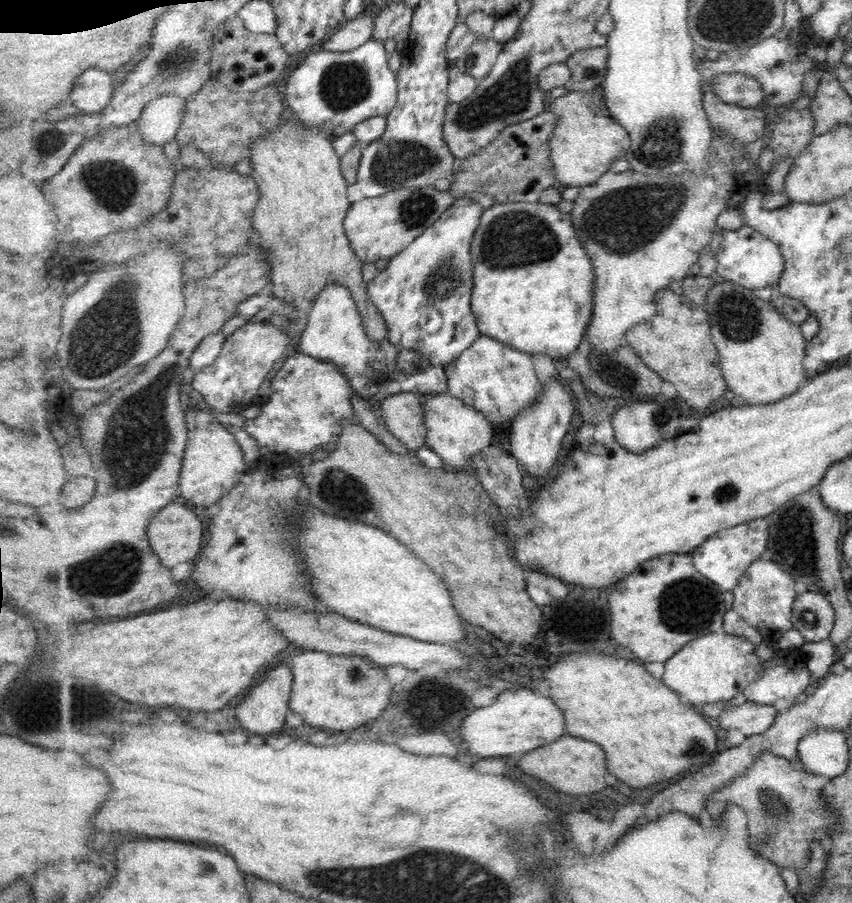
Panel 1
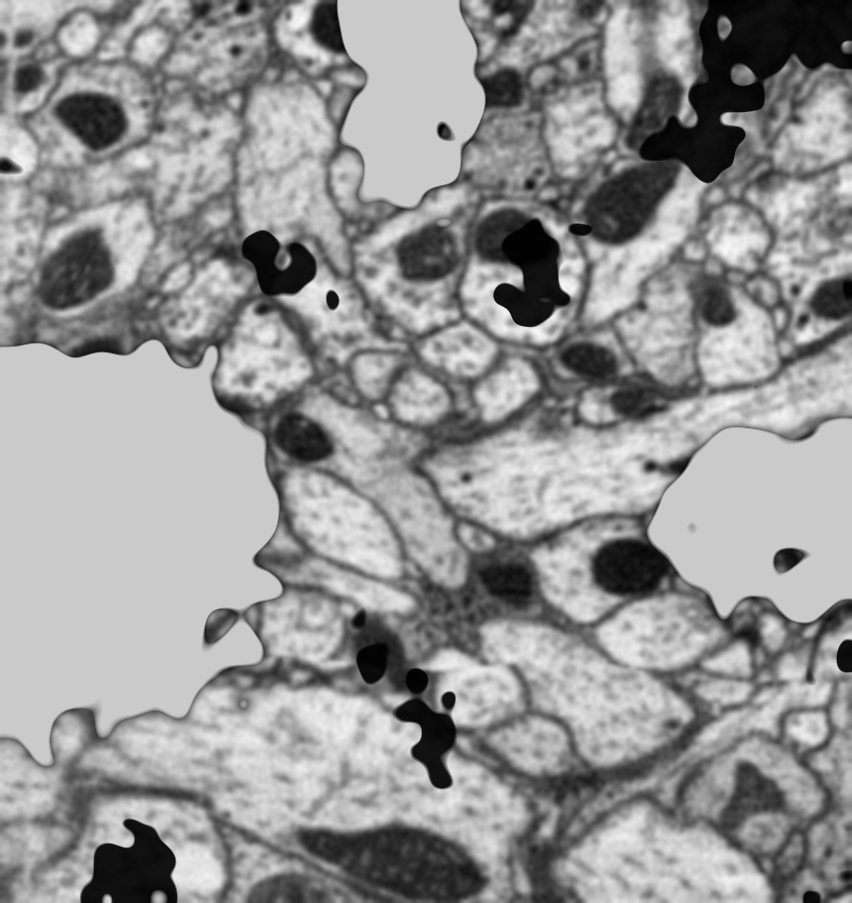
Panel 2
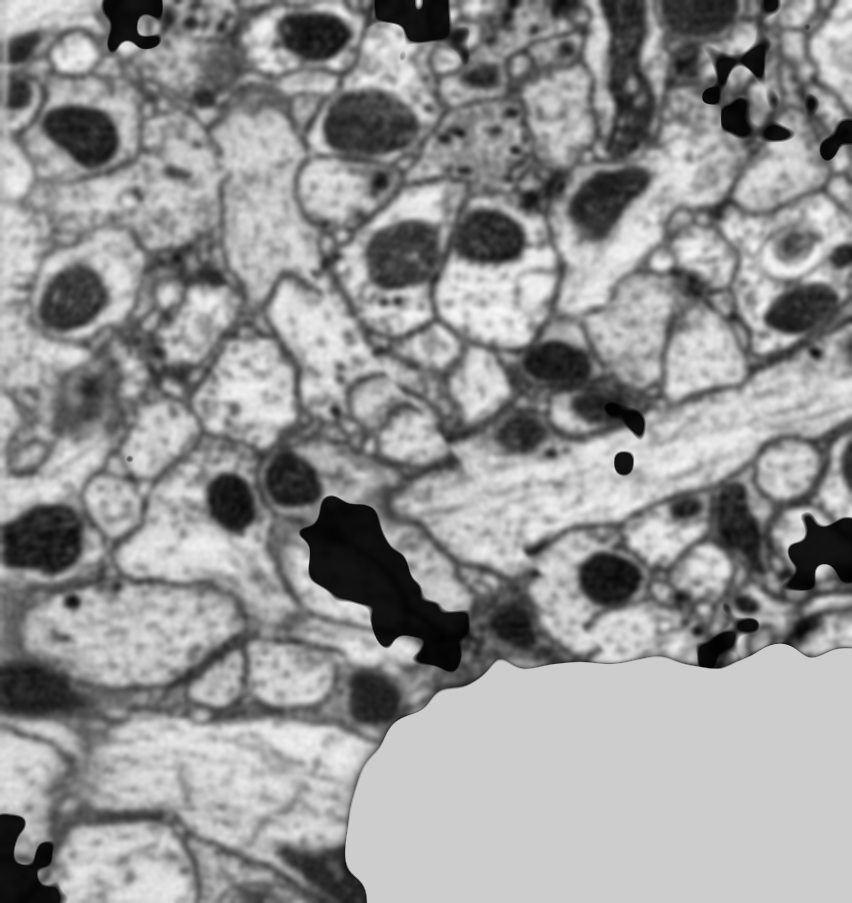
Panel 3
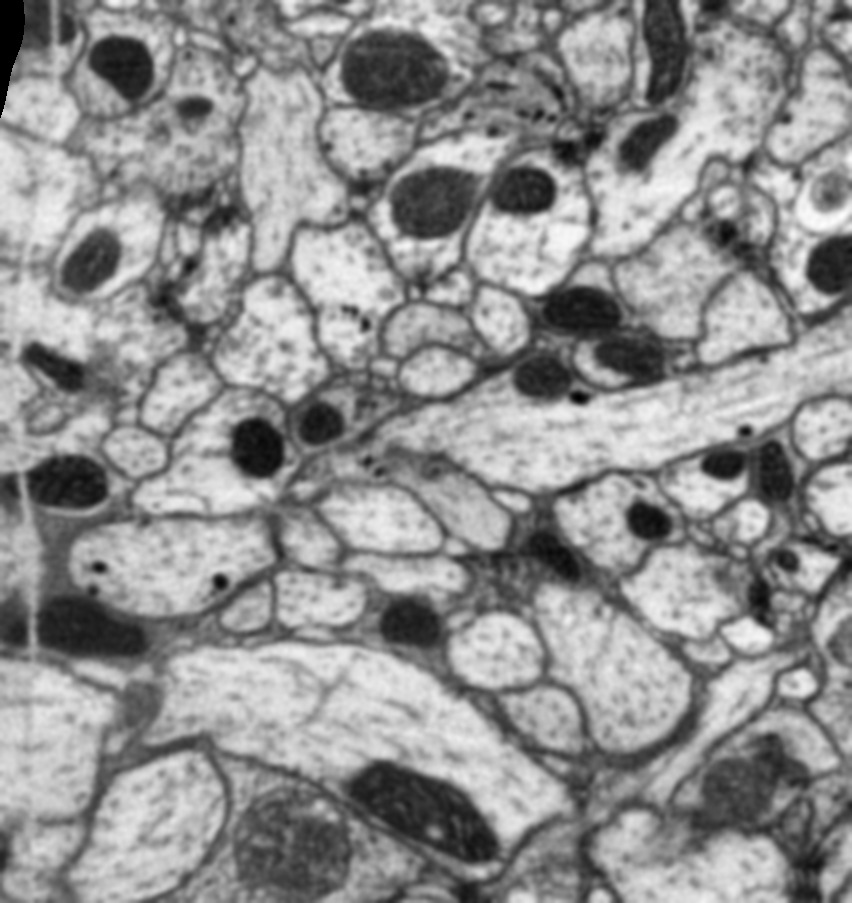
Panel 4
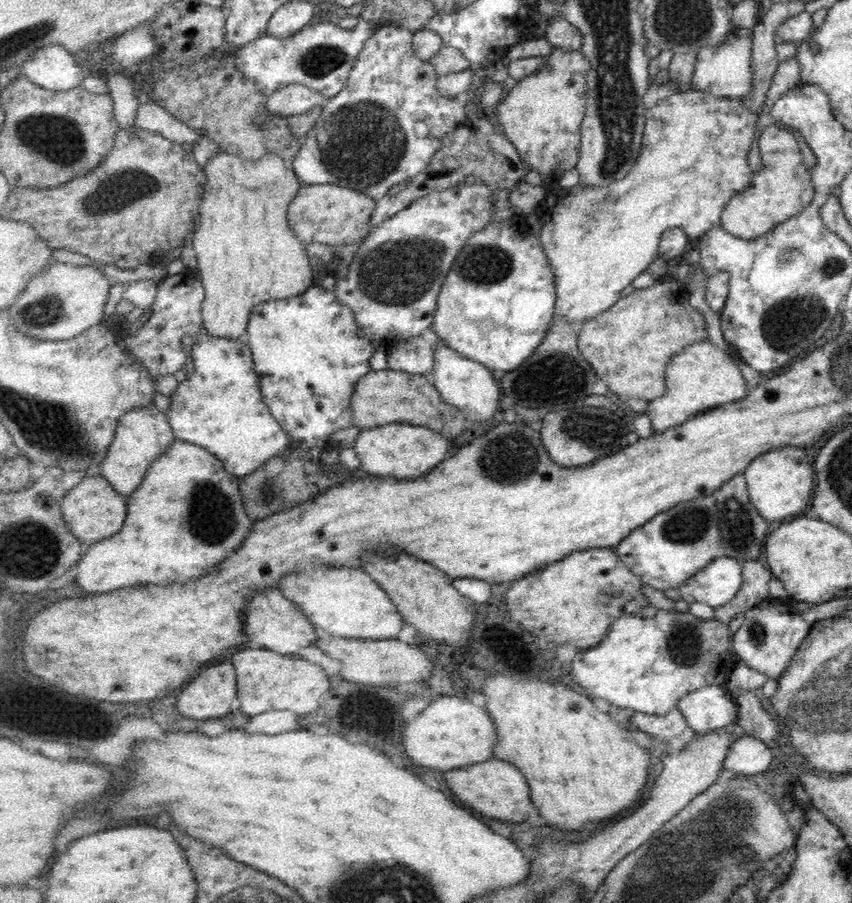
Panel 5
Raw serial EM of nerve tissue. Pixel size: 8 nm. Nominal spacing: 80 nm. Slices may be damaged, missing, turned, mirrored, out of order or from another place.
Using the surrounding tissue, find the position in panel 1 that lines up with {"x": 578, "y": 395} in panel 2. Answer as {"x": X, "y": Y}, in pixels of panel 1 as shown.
{"x": 611, "y": 416}

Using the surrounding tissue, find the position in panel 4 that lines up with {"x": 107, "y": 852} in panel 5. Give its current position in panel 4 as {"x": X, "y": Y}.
{"x": 153, "y": 780}

